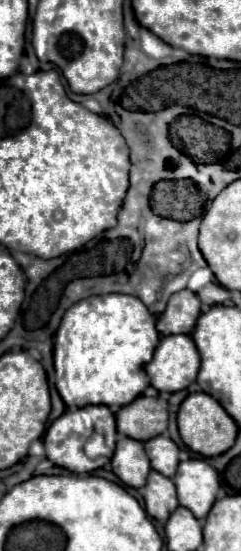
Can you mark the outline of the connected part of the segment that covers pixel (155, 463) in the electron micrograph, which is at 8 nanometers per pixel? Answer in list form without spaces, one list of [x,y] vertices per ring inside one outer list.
[[[167,435],[153,437],[151,441],[145,441],[143,445],[149,455],[151,467],[163,473],[165,477],[173,477],[179,465],[179,447]]]

